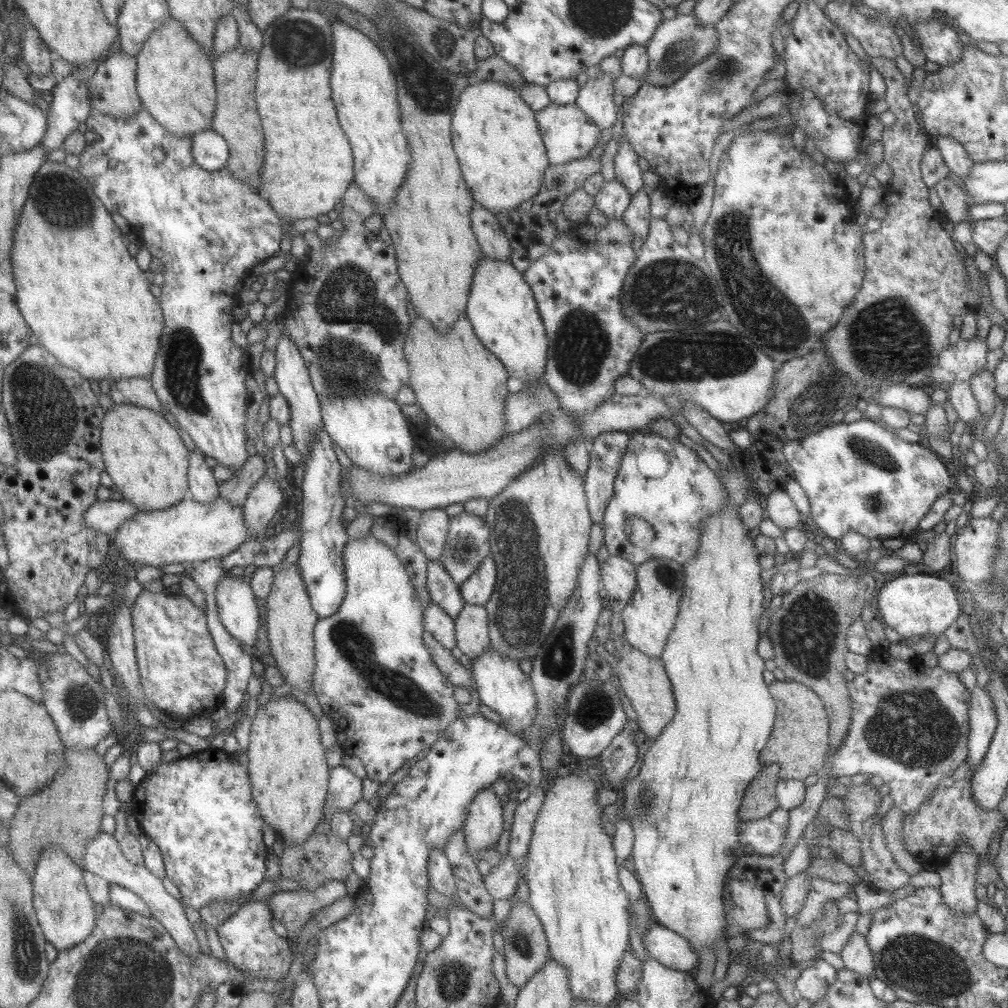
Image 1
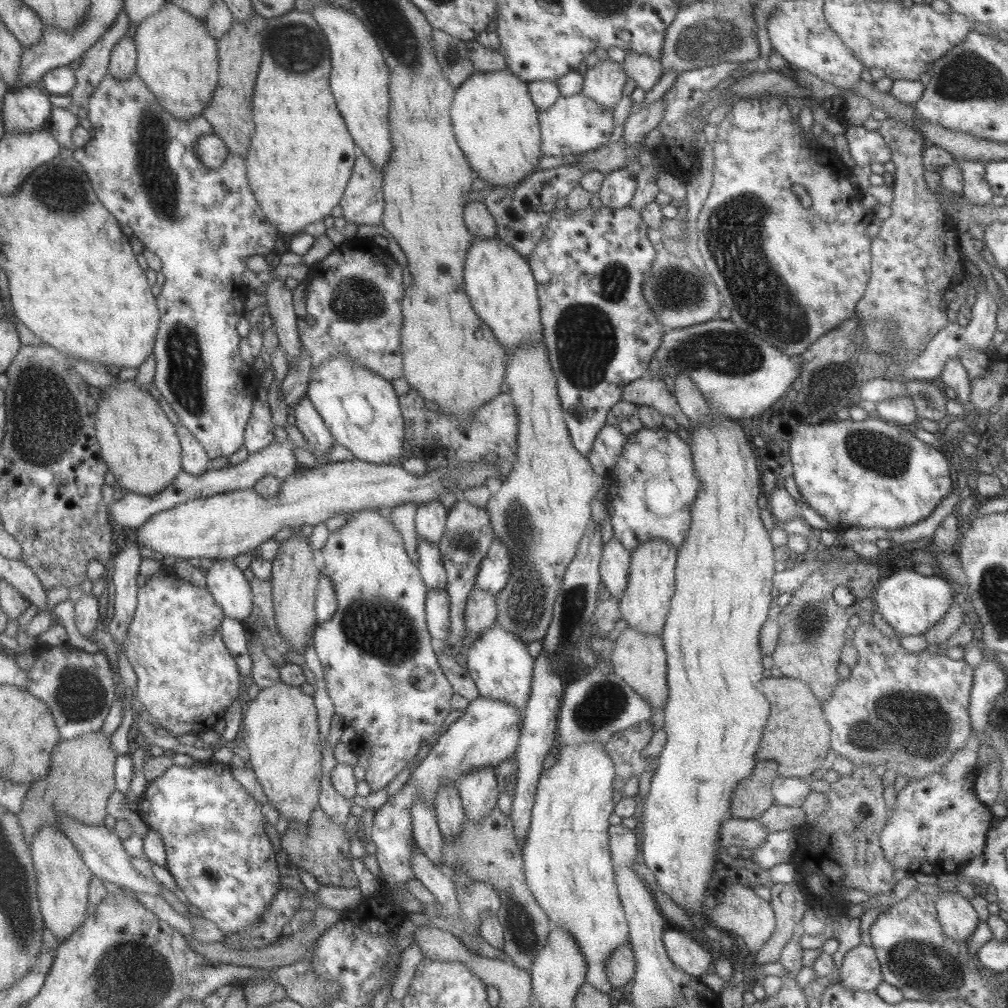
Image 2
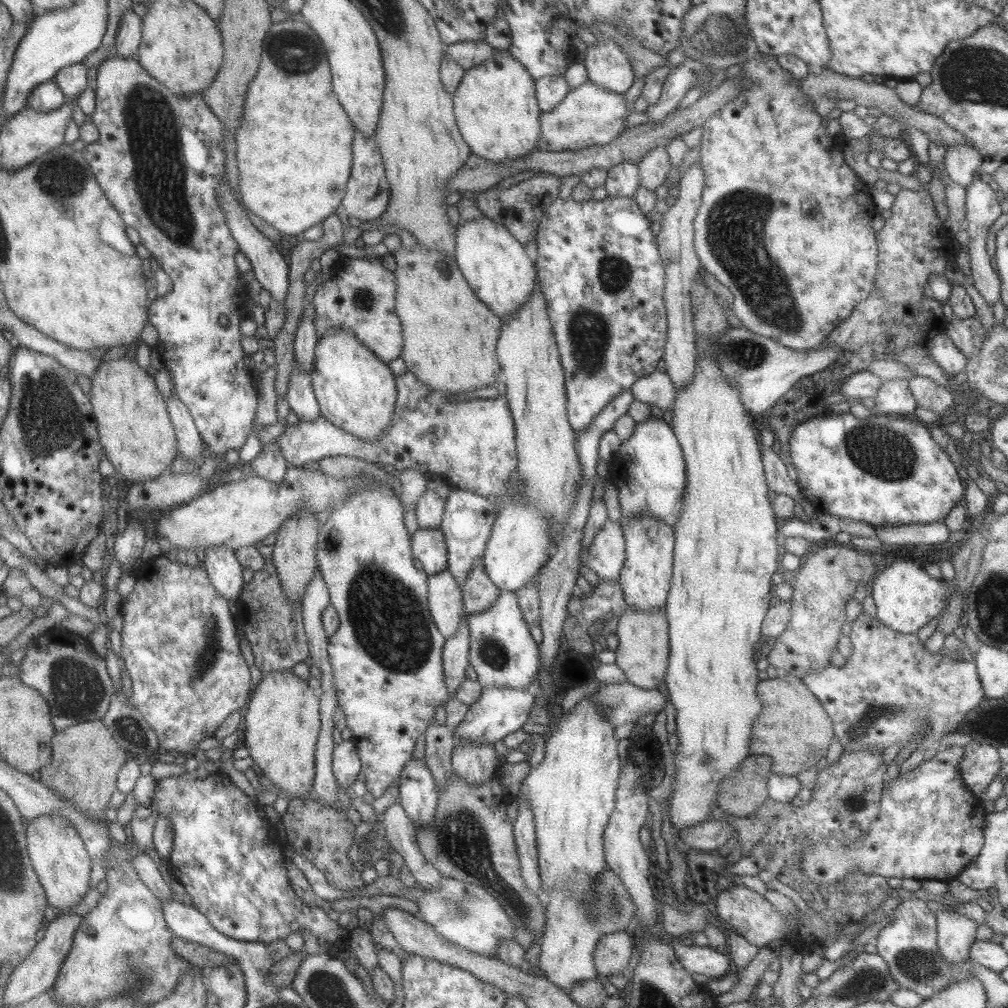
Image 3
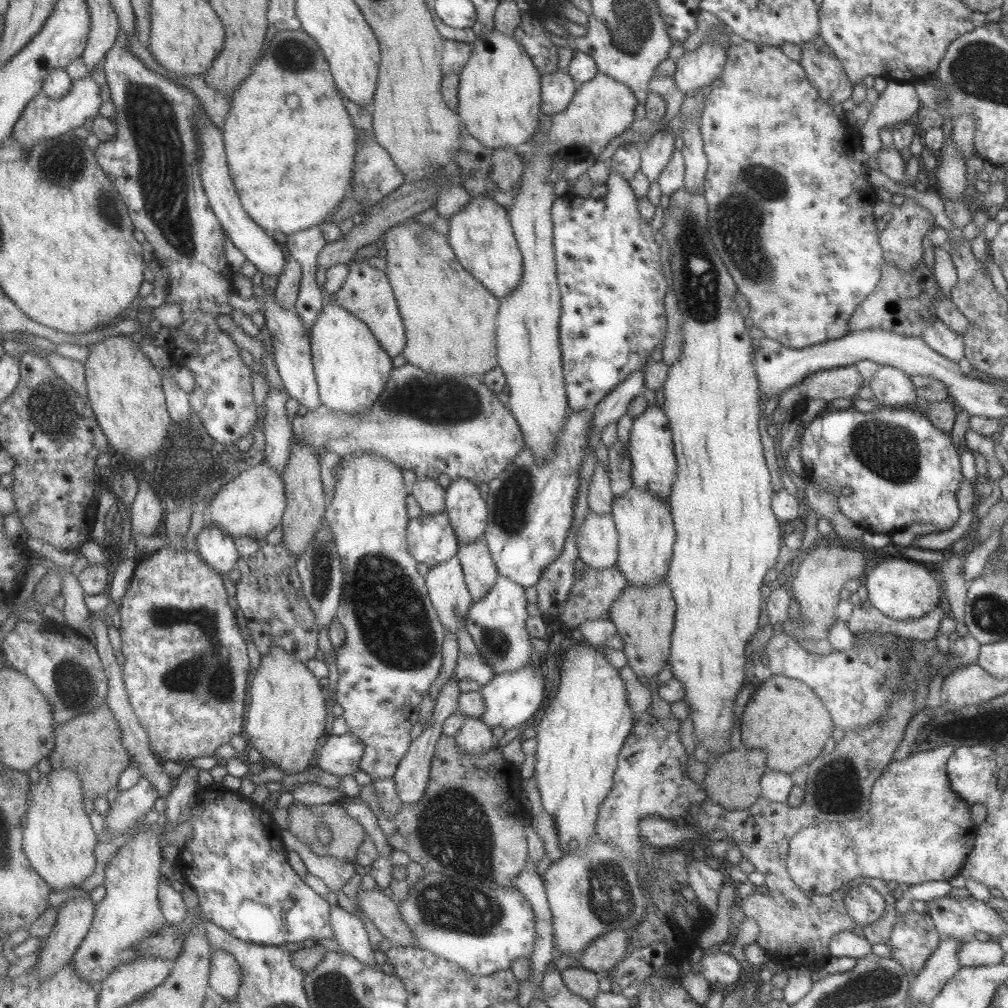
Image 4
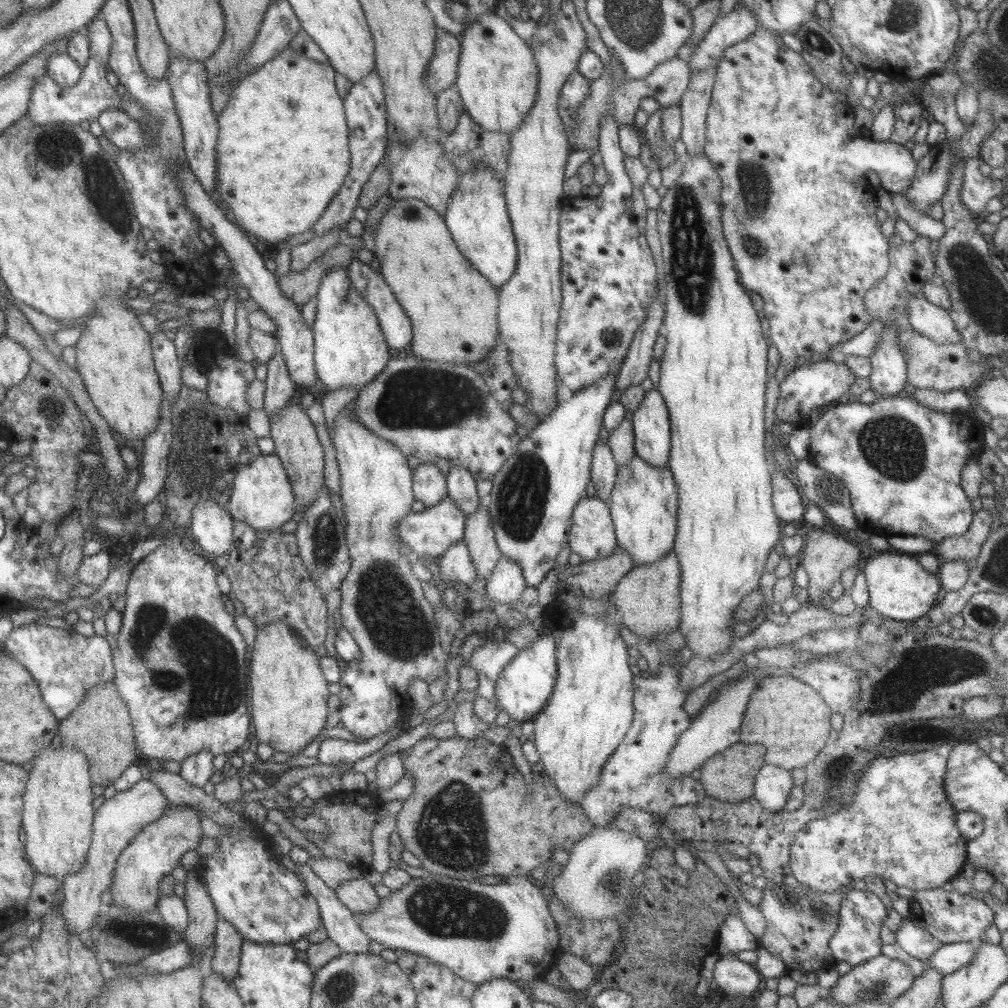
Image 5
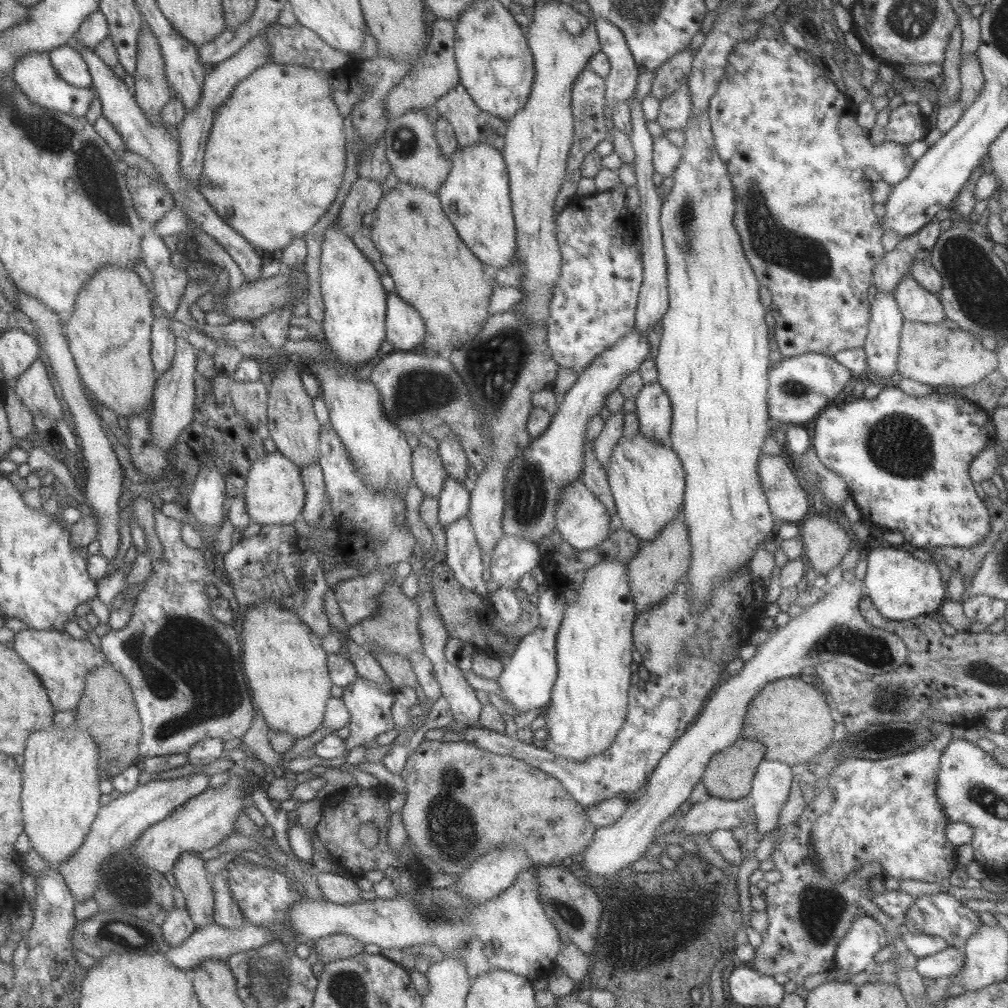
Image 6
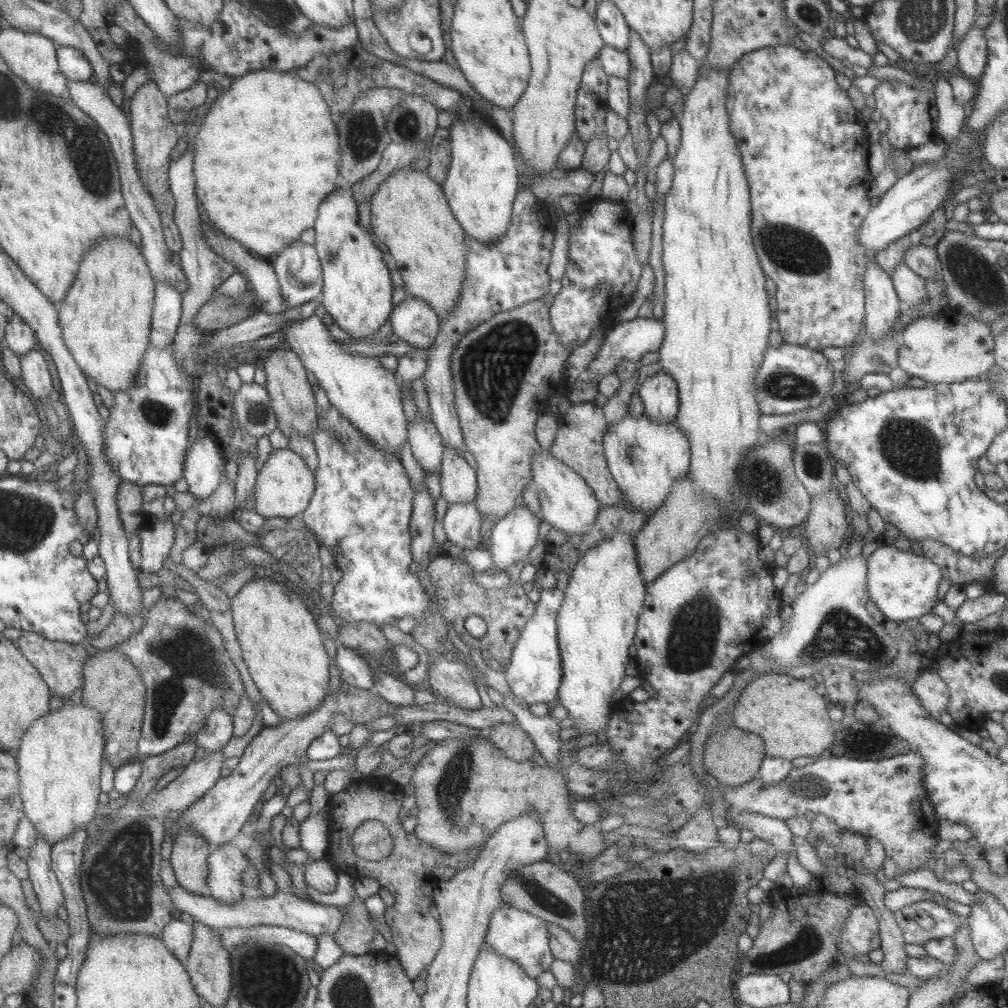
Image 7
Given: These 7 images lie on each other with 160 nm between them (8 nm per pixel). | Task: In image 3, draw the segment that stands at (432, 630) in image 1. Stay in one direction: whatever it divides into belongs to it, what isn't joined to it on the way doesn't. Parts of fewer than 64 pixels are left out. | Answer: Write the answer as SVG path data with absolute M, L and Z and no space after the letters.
M445 569L429 574L427 581L428 611L438 631L449 638L456 630L462 615L462 591L451 573Z

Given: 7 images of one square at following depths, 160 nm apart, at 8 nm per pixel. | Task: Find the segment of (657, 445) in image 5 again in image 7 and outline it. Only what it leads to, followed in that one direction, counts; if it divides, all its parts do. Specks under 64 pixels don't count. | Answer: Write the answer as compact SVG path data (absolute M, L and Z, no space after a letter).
M664 370L647 377L636 392L647 419L655 423L671 423L674 420L679 408L677 385Z

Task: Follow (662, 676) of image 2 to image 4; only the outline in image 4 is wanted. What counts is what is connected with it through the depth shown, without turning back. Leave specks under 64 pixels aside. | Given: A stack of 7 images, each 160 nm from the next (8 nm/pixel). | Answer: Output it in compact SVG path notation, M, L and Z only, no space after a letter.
M658 580L652 586L630 586L618 594L608 613L608 620L613 622L619 638L622 640L622 652L626 665L637 677L655 677L668 665L670 655L670 636L673 630L675 603L666 580Z

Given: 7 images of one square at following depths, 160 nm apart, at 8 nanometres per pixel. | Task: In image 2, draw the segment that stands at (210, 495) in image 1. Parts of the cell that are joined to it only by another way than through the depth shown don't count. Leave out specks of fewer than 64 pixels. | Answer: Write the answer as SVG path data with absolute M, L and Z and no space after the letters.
M177 422L174 427L181 448L182 470L191 477L199 476L208 471L210 468L209 460L201 444L197 443L197 440L189 433L187 428L183 427L181 422Z

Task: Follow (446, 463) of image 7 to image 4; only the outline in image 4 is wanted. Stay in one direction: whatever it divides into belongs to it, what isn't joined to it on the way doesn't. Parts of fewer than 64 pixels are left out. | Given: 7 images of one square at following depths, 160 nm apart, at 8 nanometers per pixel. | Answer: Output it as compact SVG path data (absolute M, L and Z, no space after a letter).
M441 512L421 514L409 520L406 544L415 562L427 567L435 566L456 556L458 542L449 525L449 516Z

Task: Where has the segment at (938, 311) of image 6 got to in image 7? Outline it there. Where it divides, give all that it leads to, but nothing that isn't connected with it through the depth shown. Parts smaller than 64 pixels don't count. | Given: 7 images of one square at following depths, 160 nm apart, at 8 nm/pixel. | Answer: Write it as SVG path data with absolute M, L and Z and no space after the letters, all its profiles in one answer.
M901 262L895 267L890 279L896 295L906 307L918 306L924 300L928 300L925 280L907 268L905 263Z

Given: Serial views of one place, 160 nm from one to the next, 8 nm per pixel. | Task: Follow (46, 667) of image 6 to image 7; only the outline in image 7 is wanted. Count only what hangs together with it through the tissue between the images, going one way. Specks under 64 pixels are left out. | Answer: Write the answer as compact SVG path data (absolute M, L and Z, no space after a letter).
M22 631L15 640L19 652L27 662L37 670L39 677L45 681L52 696L71 696L74 690L81 689L83 684L83 664L91 653L85 643L68 643L60 640L47 640L34 632Z

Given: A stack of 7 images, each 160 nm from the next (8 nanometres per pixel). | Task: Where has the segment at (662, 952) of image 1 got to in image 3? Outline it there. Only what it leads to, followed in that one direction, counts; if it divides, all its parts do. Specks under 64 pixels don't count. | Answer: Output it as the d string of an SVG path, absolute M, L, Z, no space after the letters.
M671 937L669 946L675 953L675 959L688 973L704 974L709 980L725 976L725 972L729 970L727 955L719 954L707 946L683 946L681 941L682 938Z

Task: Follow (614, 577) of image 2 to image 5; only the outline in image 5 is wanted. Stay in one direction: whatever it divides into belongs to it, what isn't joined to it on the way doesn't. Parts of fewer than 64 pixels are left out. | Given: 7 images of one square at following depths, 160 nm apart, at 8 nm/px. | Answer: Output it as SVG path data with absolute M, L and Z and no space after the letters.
M584 496L572 510L567 544L583 561L607 558L616 547L608 503Z

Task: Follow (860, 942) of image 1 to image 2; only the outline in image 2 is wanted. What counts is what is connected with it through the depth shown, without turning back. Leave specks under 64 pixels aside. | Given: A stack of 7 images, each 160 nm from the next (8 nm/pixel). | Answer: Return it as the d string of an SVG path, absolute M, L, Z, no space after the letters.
M860 943L842 958L839 983L851 990L871 992L882 981L880 964L873 948Z

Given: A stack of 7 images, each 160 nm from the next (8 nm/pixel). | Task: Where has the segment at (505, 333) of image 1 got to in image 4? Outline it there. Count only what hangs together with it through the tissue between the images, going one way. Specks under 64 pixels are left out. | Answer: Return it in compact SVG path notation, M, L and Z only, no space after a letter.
M488 196L470 197L470 201L449 218L446 234L459 264L495 298L507 296L517 288L522 275L522 254L512 233L507 210Z

